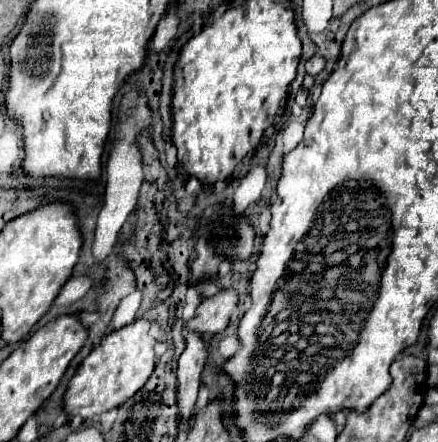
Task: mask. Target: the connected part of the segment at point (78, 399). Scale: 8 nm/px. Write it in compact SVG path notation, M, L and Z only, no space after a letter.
M144 318L134 320L132 324L110 332L98 348L94 348L84 362L78 366L76 374L68 382L64 394L64 410L70 418L80 416L82 420L92 420L116 406L122 406L132 398L150 378L154 370L154 338L148 334L150 322Z

